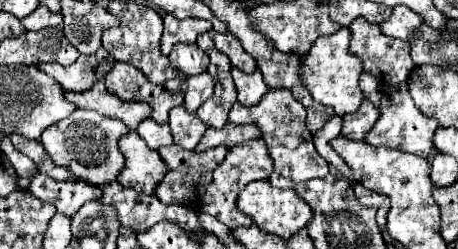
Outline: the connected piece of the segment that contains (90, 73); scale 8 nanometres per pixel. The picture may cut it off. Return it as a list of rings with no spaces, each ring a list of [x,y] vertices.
[[[100,49],[100,51],[102,51],[102,57],[80,55],[78,61],[70,67],[62,67],[58,63],[40,63],[38,69],[50,75],[66,91],[86,91],[86,87],[102,79],[102,75],[110,71],[110,67],[114,67],[114,59],[110,59],[106,49]]]

